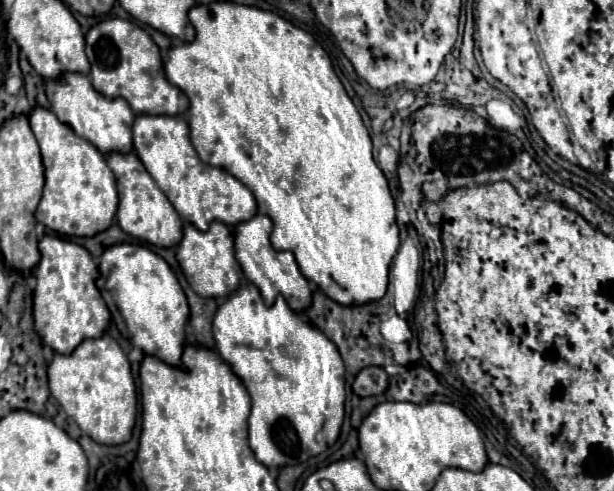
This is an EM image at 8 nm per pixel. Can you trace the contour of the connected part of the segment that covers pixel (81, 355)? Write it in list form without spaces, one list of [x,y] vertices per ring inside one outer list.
[[[112,336],[88,338],[68,356],[56,354],[48,366],[48,380],[52,396],[92,440],[106,446],[118,446],[132,438],[138,412],[136,384],[130,362]]]

